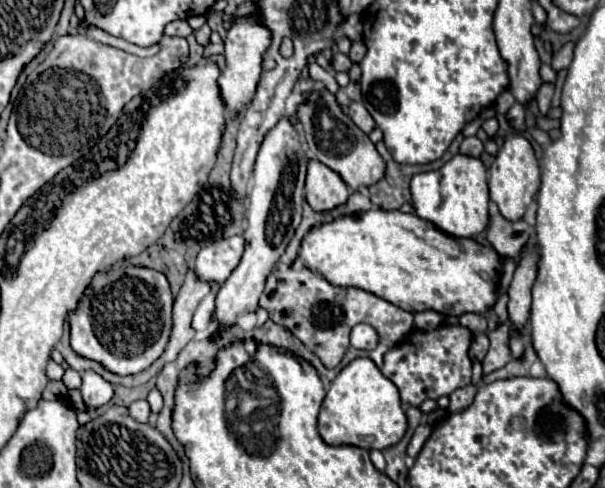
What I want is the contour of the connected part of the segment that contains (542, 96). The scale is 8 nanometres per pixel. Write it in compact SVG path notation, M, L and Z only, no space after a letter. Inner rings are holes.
M543 82L537 90L537 104L539 104L539 112L541 114L547 114L549 112L549 106L551 106L551 96L555 94L555 86L553 84L547 84Z

